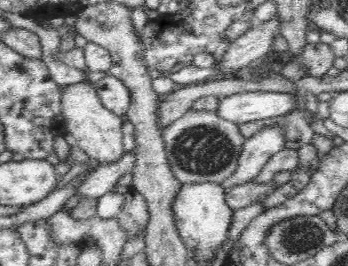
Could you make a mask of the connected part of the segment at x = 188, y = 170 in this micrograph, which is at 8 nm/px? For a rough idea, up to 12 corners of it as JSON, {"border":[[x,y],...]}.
{"border":[[191,109],[163,131],[182,184],[222,183],[246,141],[216,111]]}

